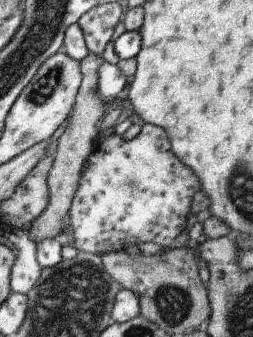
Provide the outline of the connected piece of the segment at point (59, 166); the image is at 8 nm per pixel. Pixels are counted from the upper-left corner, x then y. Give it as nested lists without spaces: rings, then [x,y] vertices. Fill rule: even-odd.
[[[87,53],[79,61],[81,82],[74,98],[68,125],[66,125],[63,133],[57,139],[55,152],[52,153],[53,162],[46,178],[47,204],[42,213],[26,229],[28,237],[35,245],[43,239],[56,237],[62,231],[67,221],[67,211],[75,194],[86,156],[92,151],[92,147],[96,143],[97,127],[102,119],[100,117],[101,106],[102,102],[104,102],[104,99],[98,95],[96,88],[96,72],[100,62],[104,62],[101,56],[93,56],[90,53]],[[94,91],[98,98],[94,96]]]

